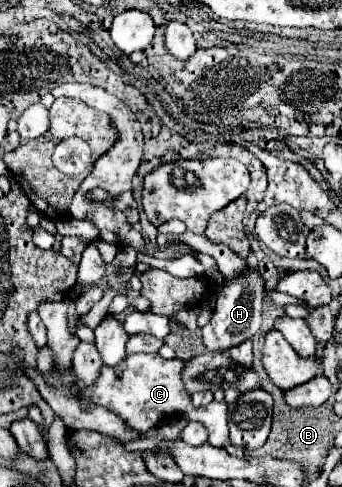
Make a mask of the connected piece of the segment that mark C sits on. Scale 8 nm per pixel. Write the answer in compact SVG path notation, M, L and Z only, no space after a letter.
M132 354L118 368L102 368L102 376L98 376L98 384L90 388L90 392L82 392L84 400L92 404L102 404L110 408L118 416L122 416L132 428L138 432L148 432L158 426L164 416L182 416L186 420L196 420L206 426L208 444L214 448L224 448L228 442L228 422L226 422L226 404L214 402L214 408L194 408L190 404L190 396L186 396L180 380L184 362L164 360L160 354Z

